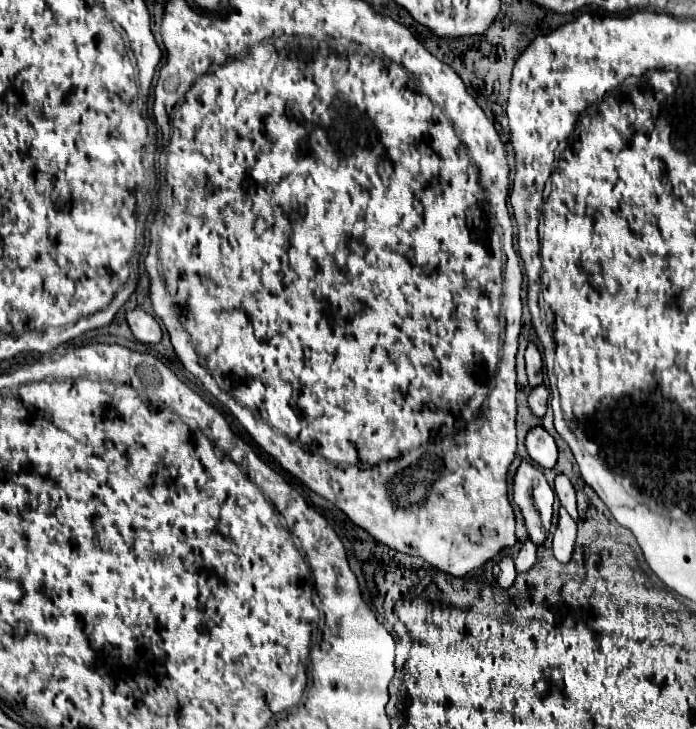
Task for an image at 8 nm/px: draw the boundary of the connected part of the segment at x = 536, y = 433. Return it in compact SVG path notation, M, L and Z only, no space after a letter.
M543 428L529 430L525 446L527 446L531 460L537 462L541 468L553 468L555 466L557 446L555 446L555 440L551 438L549 432L545 432Z

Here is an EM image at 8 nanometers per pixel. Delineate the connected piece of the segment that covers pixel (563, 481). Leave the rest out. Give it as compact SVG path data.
M559 474L555 478L555 494L561 502L561 506L567 510L567 514L577 520L577 504L575 504L575 490L573 484L569 482L569 478L565 474Z

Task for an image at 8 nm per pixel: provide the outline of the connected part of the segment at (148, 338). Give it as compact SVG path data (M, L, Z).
M135 308L135 310L129 310L125 318L127 318L127 324L129 324L133 336L139 342L155 344L155 342L161 340L161 336L163 336L161 326L159 326L159 322L151 314L143 312L141 308Z

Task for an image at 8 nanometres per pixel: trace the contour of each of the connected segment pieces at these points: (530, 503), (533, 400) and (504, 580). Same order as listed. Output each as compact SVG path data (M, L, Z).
M521 462L513 480L513 502L523 514L527 540L535 546L541 546L547 538L553 518L553 498L555 494L543 472L533 464Z
M537 386L531 390L529 394L529 408L533 410L535 416L543 416L545 410L547 410L547 400L549 400L549 392L545 386Z
M503 558L501 562L497 562L497 564L493 566L493 576L495 576L497 584L499 584L503 590L511 588L513 582L515 582L515 576L517 576L513 558Z

